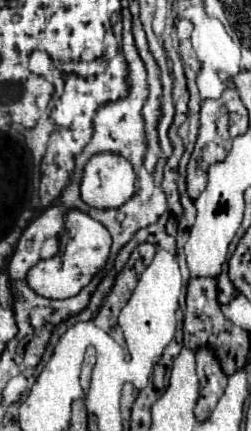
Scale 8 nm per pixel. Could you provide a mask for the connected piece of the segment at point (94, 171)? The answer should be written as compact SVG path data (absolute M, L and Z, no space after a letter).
M101 153L89 161L81 179L81 199L87 205L95 209L115 209L133 197L137 175L125 159Z

